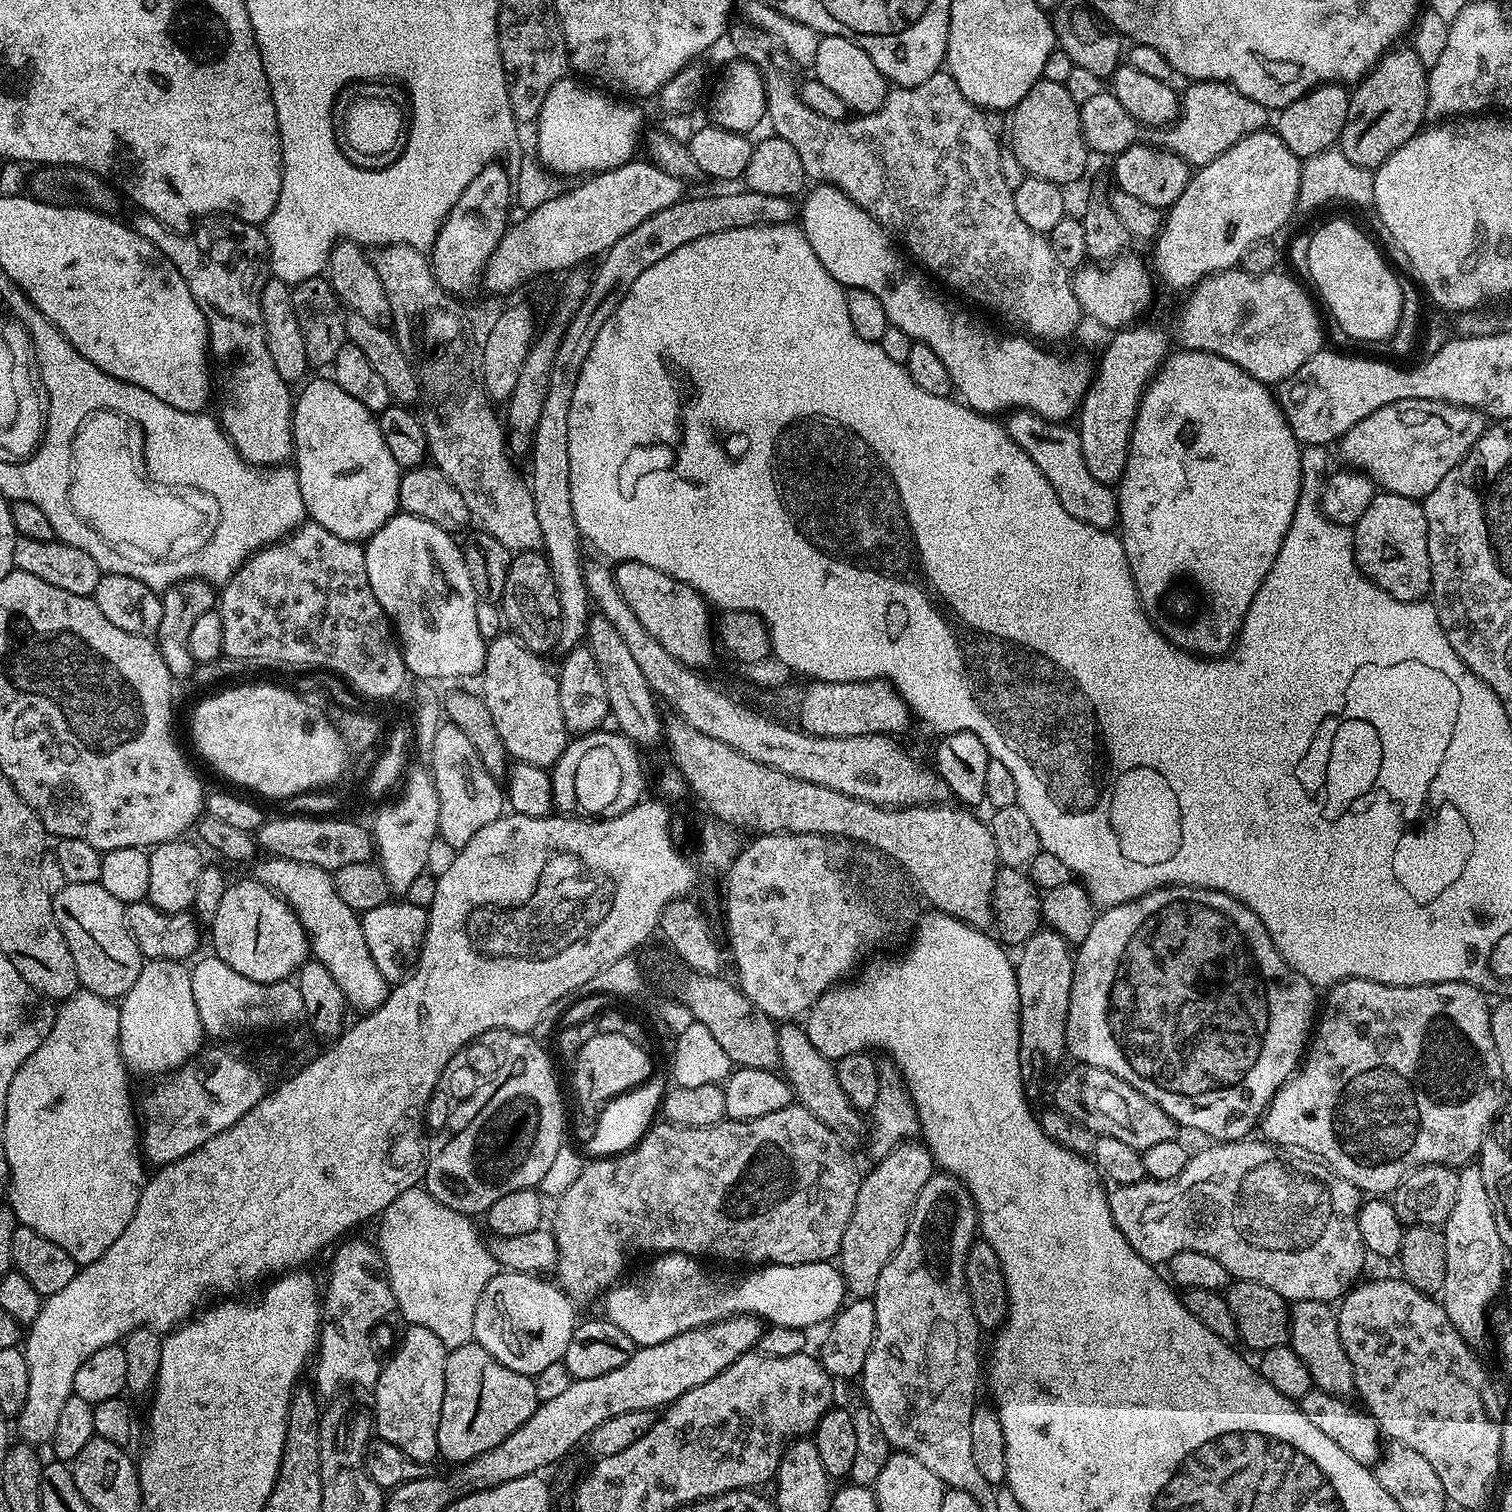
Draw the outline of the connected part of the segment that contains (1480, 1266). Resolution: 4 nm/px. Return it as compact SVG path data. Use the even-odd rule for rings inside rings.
M1469 1162L1459 1169L1459 1173L1458 1195L1454 1198L1454 1207L1450 1210L1447 1222L1442 1226L1446 1242L1446 1275L1440 1301L1454 1329L1468 1344L1479 1346L1484 1335L1489 1335L1491 1304L1495 1302L1496 1294L1504 1284L1506 1249L1498 1234L1498 1222L1494 1222L1494 1206L1490 1202L1490 1194L1486 1194L1486 1182L1482 1182L1479 1163Z

